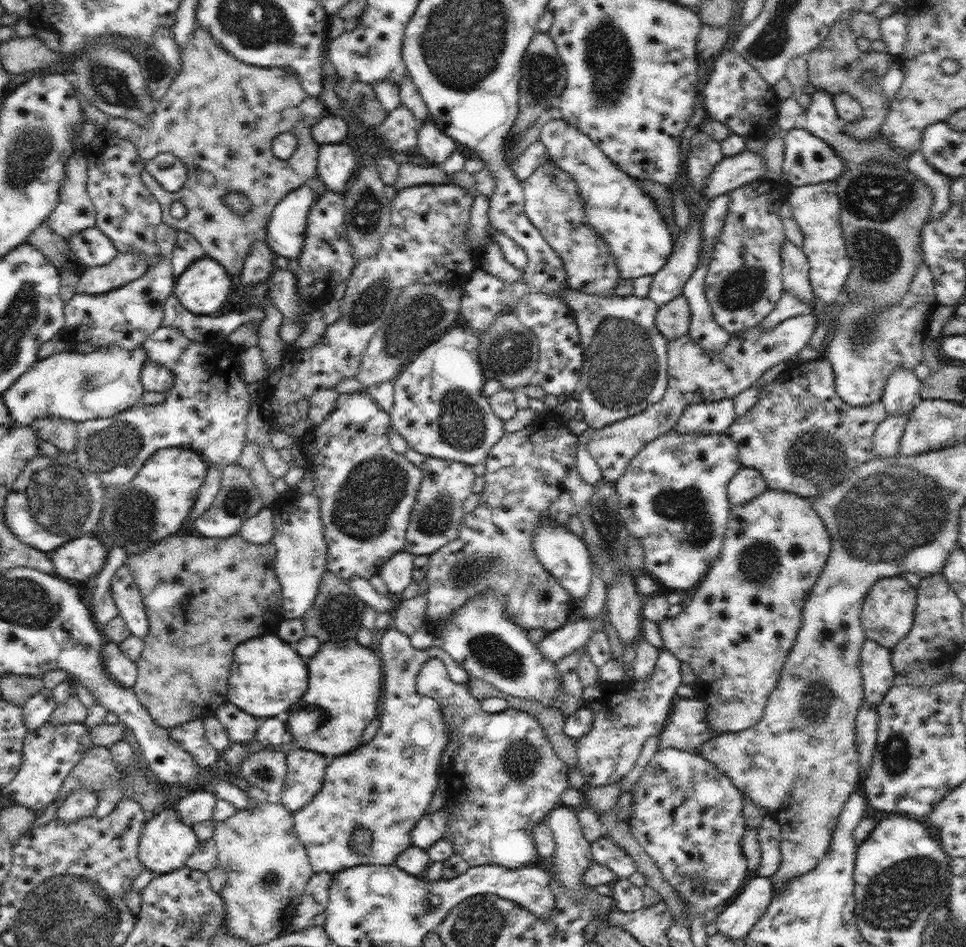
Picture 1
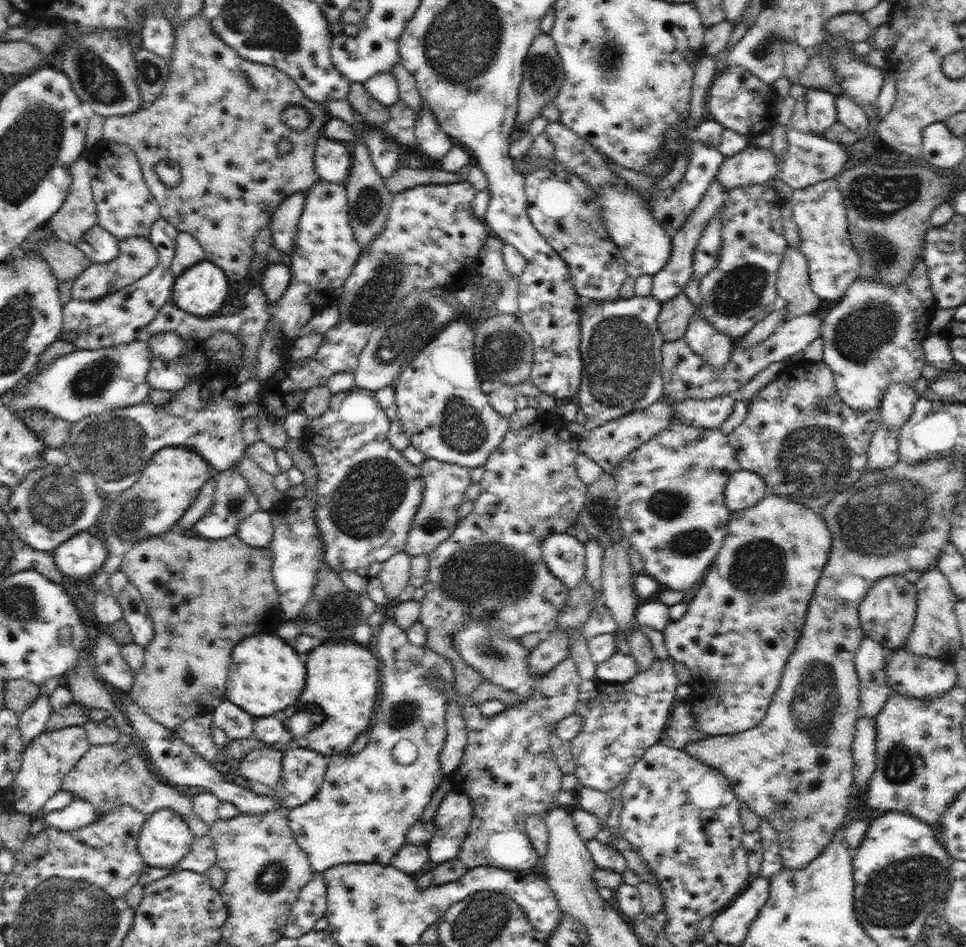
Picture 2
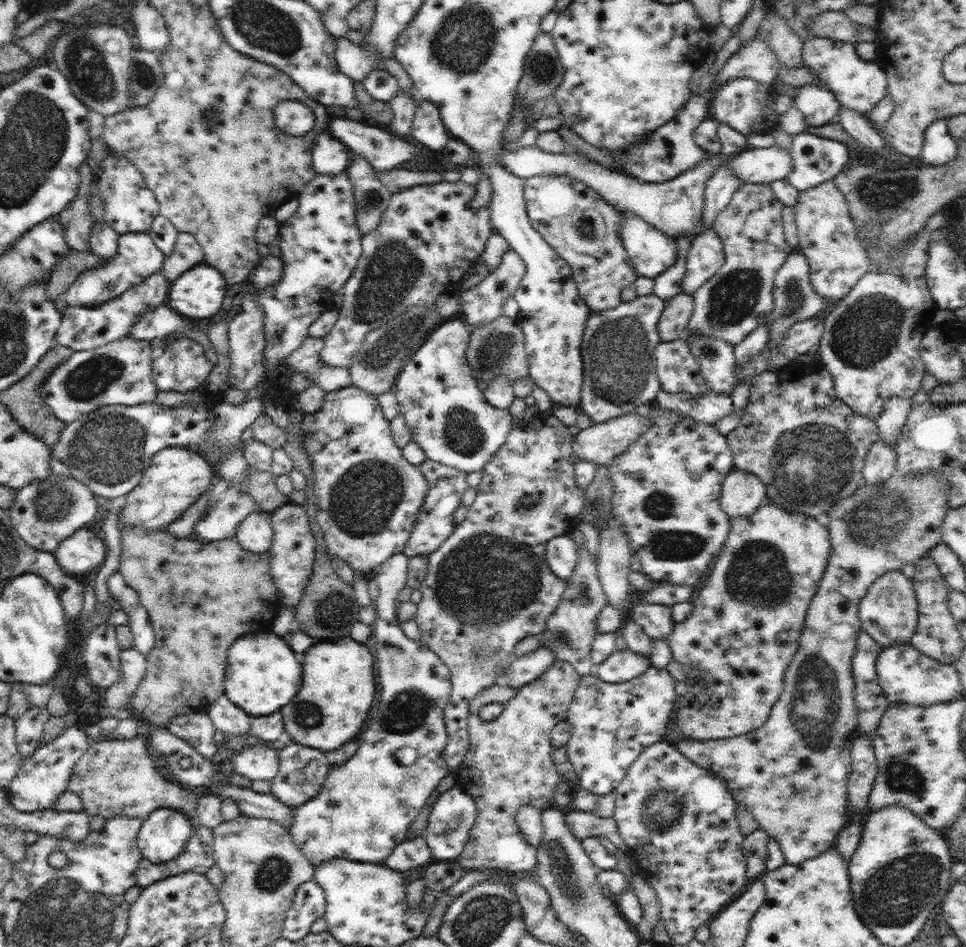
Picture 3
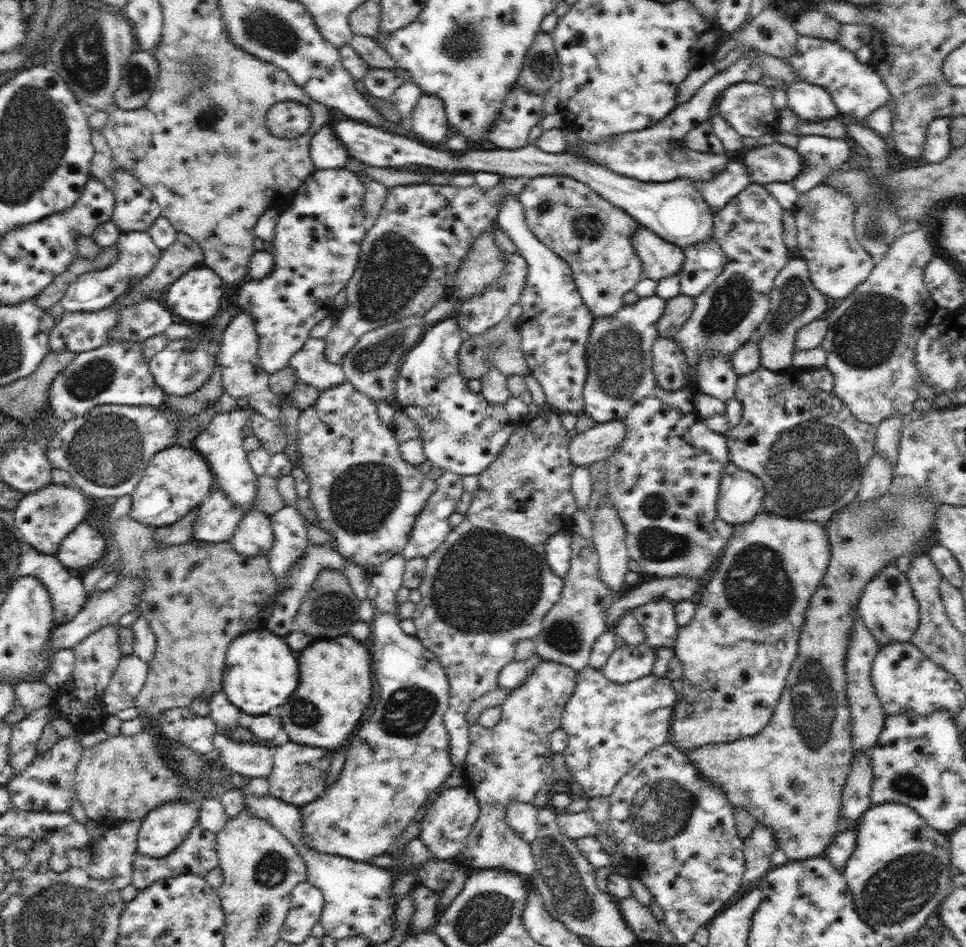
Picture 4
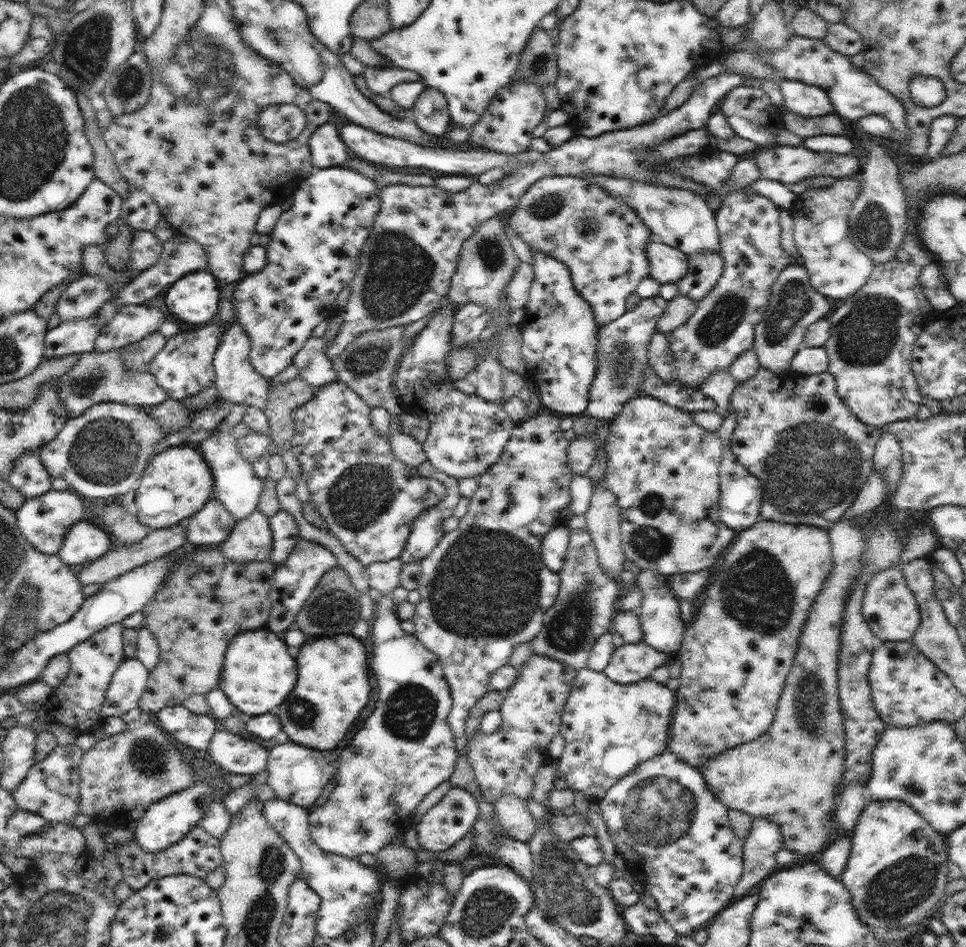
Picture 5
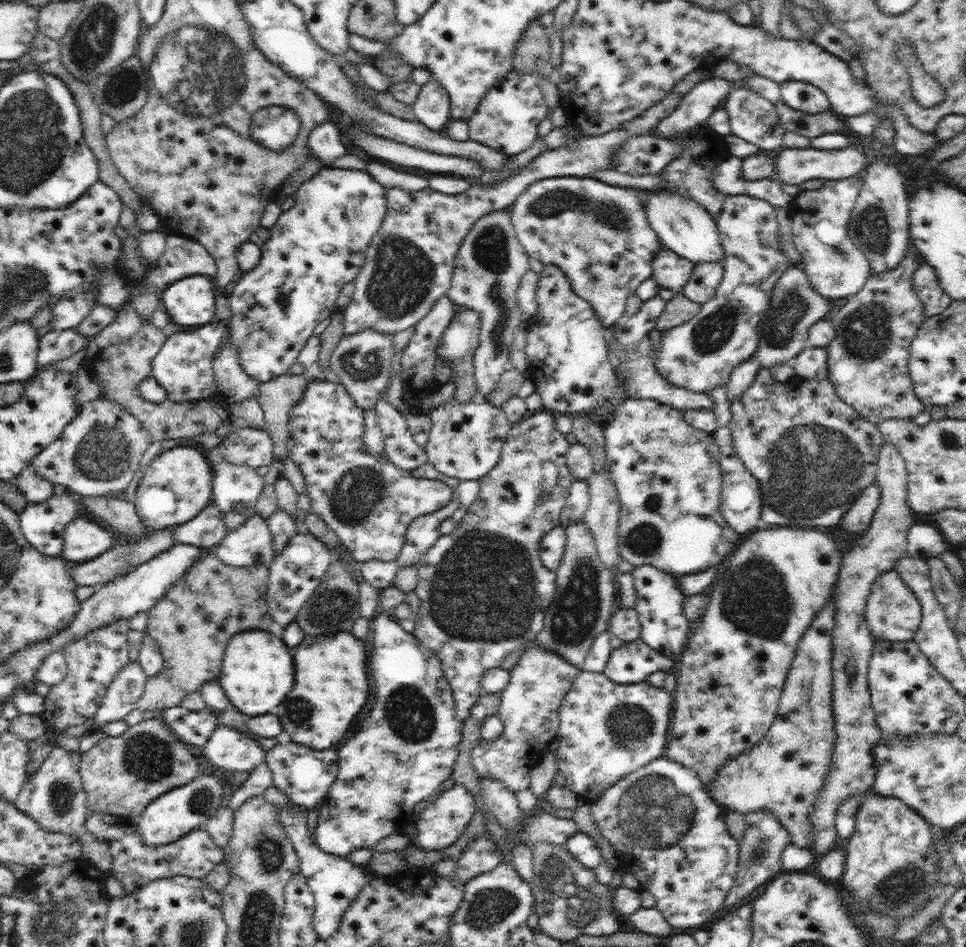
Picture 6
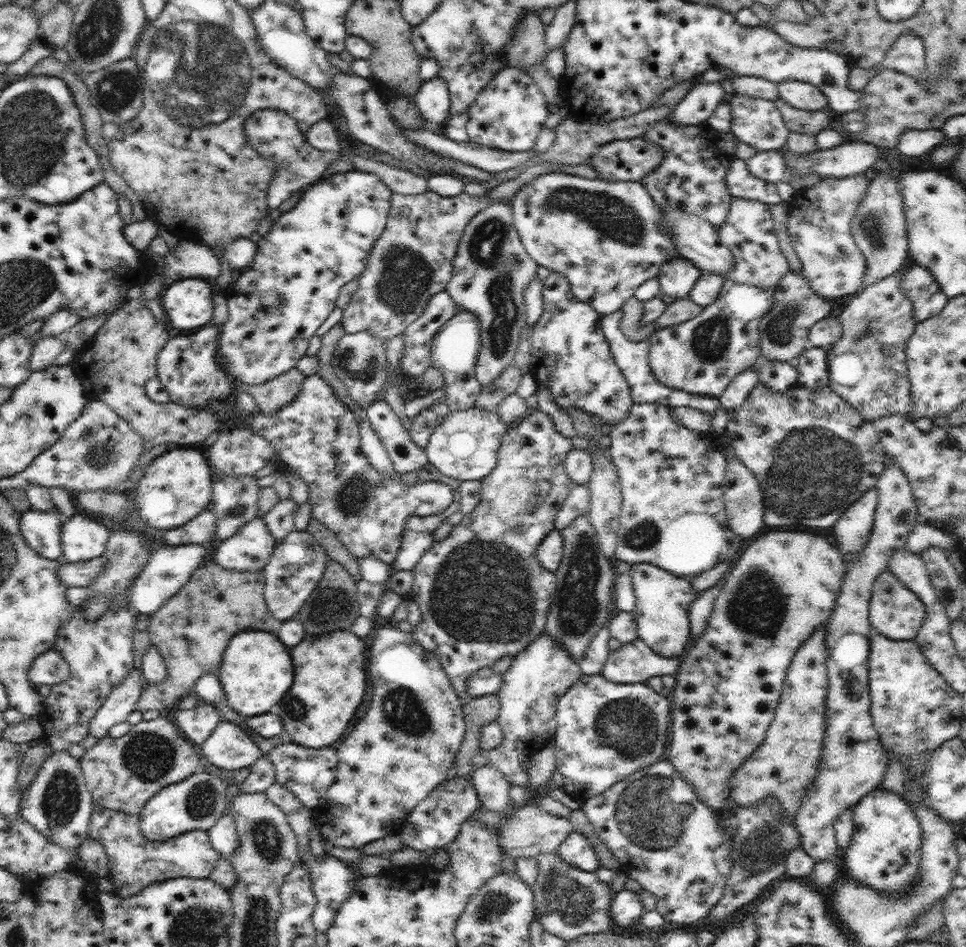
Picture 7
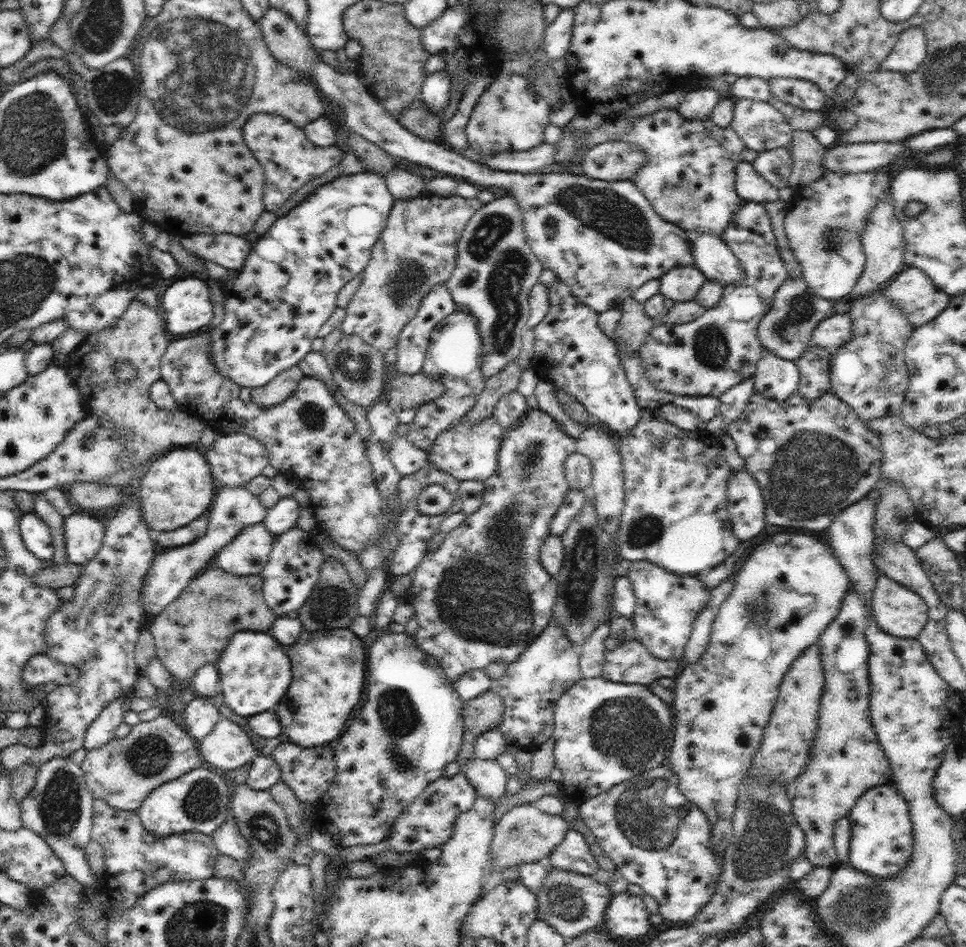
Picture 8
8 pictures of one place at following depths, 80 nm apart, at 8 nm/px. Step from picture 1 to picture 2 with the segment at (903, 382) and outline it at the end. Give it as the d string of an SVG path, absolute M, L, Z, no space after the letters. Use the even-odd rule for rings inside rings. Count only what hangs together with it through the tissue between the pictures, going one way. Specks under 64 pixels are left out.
M894 383L886 390L879 406L882 414L881 424L896 431L902 429L902 426L908 423L919 399L920 396L912 385Z

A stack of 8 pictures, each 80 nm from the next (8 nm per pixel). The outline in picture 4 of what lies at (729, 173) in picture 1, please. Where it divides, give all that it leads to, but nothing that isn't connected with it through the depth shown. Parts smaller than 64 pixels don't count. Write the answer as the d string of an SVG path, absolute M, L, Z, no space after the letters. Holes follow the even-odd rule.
M774 141L748 152L744 156L743 164L750 171L754 183L792 183L805 167L804 160L796 151L795 147Z

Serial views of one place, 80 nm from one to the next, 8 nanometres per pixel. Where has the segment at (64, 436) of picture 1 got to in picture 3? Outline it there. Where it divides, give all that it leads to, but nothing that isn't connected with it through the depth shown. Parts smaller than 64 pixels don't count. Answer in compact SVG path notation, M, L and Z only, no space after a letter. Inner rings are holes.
M57 342L54 343L53 347L42 357L42 361L30 372L23 380L12 384L10 388L6 388L1 394L4 394L8 398L8 406L12 419L18 422L28 433L34 435L34 437L43 440L46 446L50 448L53 444L62 436L62 430L66 424L56 418L53 410L50 406L44 404L42 396L40 396L40 389L42 385L46 383L46 379L52 375L52 371L60 365L60 363L69 360L72 357L74 351L71 348L62 346Z

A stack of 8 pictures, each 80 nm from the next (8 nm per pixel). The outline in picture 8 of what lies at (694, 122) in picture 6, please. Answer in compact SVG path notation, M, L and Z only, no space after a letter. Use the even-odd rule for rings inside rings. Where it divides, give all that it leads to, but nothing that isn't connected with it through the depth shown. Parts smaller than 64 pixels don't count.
M690 87L676 109L684 118L706 120L710 118L718 101L718 91L709 87Z

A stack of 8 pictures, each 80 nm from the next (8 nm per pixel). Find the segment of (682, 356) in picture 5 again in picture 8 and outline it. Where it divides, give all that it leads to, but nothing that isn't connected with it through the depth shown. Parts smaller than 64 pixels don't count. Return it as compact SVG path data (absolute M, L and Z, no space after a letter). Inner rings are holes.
M764 203L743 204L724 229L722 239L743 266L743 277L727 284L718 304L706 309L700 318L679 325L656 324L647 334L639 350L640 365L658 391L719 398L736 384L753 377L762 359L763 346L757 328L776 291L789 277Z

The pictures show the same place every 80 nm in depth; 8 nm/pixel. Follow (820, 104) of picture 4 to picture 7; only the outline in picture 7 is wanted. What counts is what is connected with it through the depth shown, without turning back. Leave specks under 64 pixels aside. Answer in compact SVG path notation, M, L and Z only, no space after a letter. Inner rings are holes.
M782 81L778 83L779 98L800 110L827 110L826 95L813 84L802 81Z

